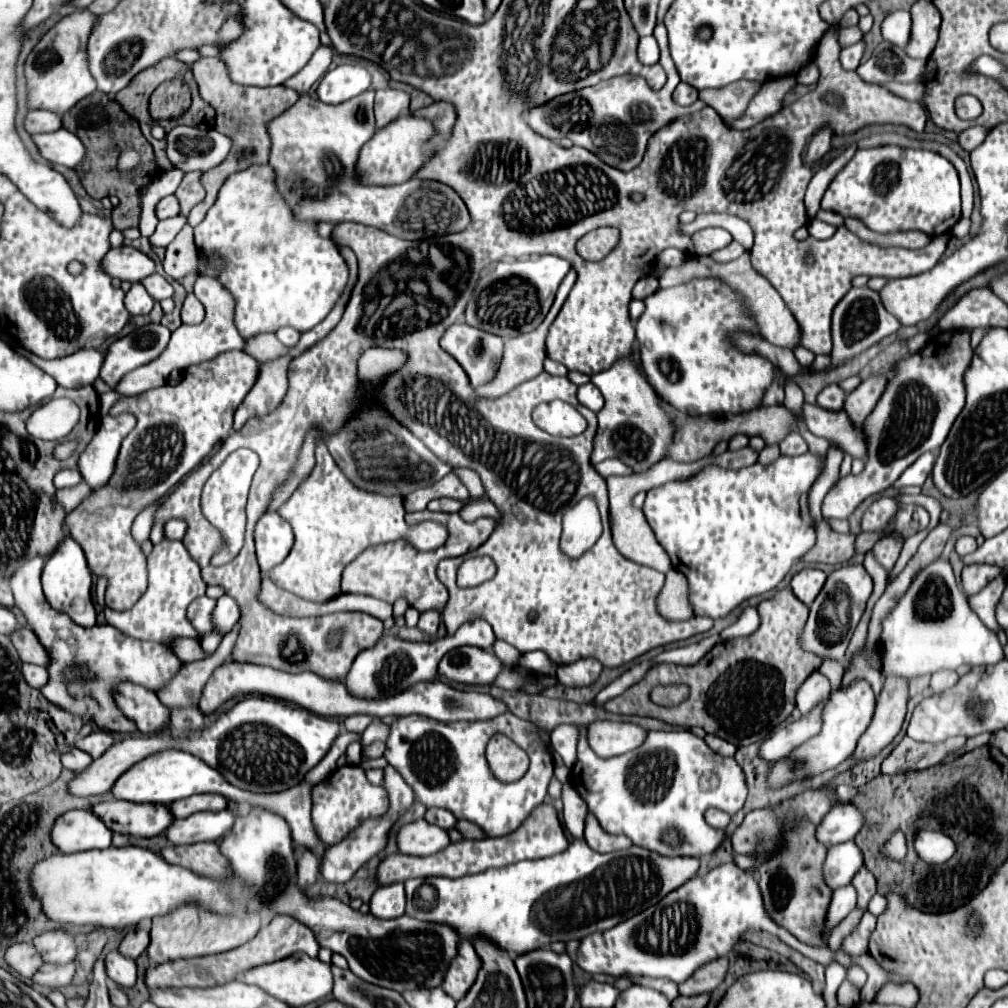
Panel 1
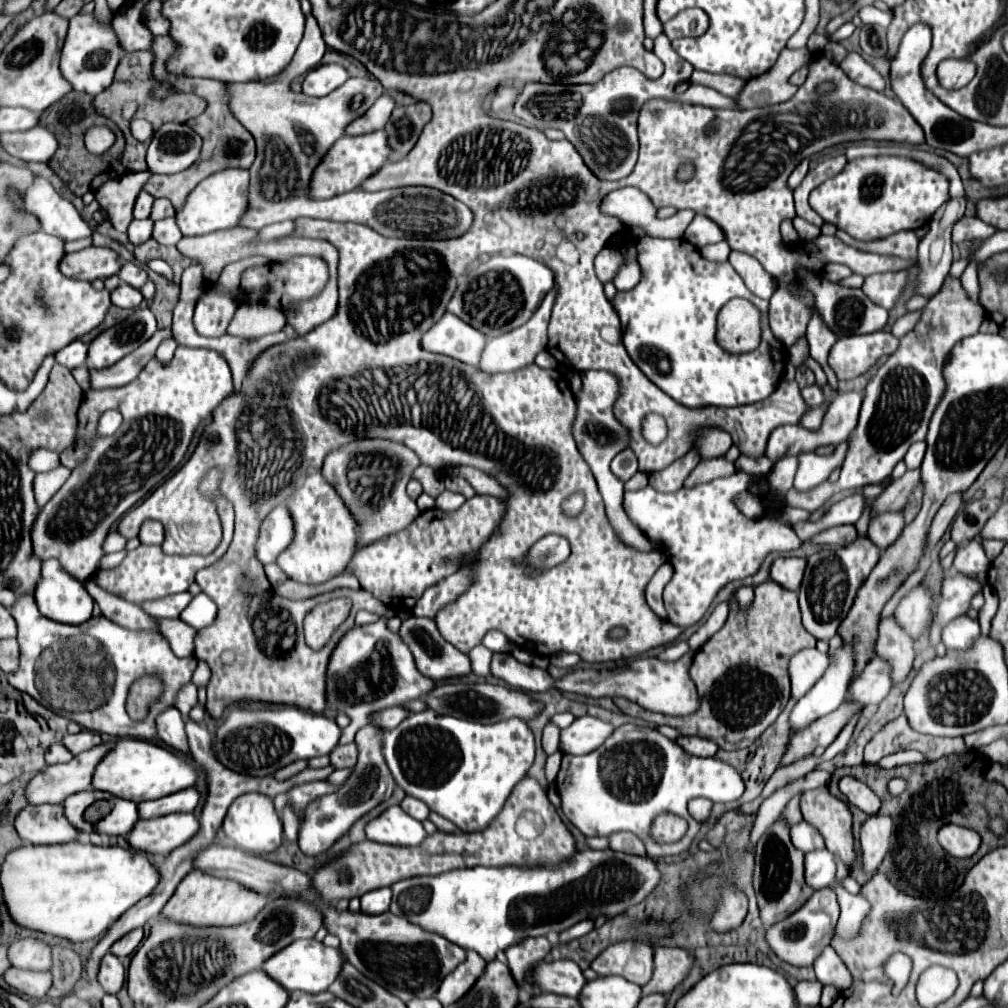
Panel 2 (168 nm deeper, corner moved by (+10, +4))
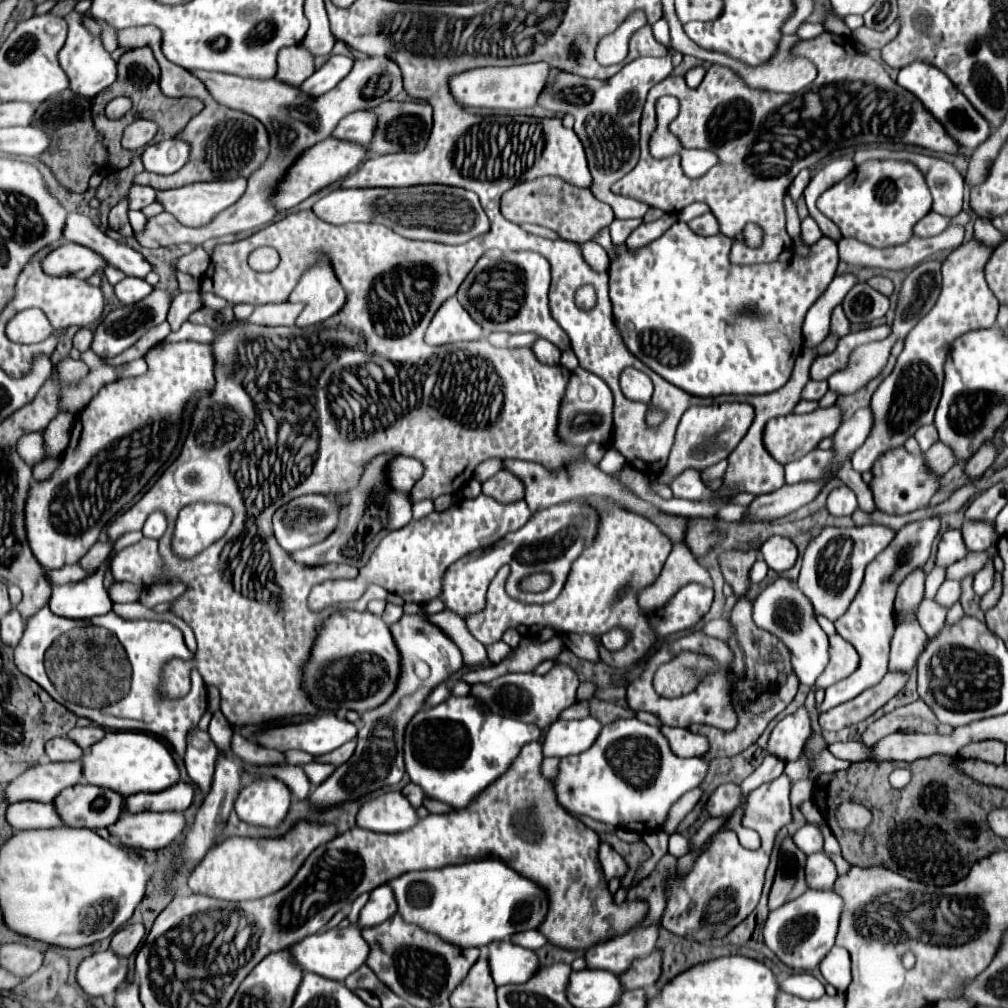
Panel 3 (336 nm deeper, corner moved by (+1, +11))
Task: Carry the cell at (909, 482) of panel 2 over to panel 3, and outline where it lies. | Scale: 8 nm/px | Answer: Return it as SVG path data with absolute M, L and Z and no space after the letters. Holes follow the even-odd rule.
M941 442L933 444L933 448L929 448L925 452L925 462L927 462L929 472L933 472L937 476L943 476L955 464L953 452L949 452L949 448L945 448L945 444L941 444Z

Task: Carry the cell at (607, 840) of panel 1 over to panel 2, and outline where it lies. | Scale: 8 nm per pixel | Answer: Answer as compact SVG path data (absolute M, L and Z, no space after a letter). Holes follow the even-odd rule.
M624 831L610 835L610 849L612 851L624 851L630 855L646 855L644 843L636 835L624 833Z

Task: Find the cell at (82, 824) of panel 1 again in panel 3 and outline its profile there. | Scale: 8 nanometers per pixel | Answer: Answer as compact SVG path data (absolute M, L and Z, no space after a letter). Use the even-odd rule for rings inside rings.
M17 802L9 804L9 824L15 830L43 830L65 826L53 804L43 802Z

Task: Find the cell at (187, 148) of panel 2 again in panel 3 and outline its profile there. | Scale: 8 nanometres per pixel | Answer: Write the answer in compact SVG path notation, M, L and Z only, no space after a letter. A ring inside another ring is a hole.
M169 138L161 140L153 146L149 146L143 154L143 166L149 172L155 174L175 174L181 166L187 164L191 154L189 142L181 138Z

